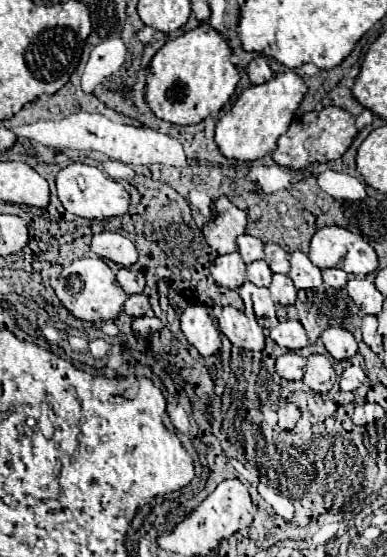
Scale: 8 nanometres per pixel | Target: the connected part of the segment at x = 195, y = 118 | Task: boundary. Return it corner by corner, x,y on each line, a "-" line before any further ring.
209,23
167,41
153,55
145,85
145,101
155,117
175,125
197,125
205,117
219,113
239,83
239,71
229,61
229,55
231,47

